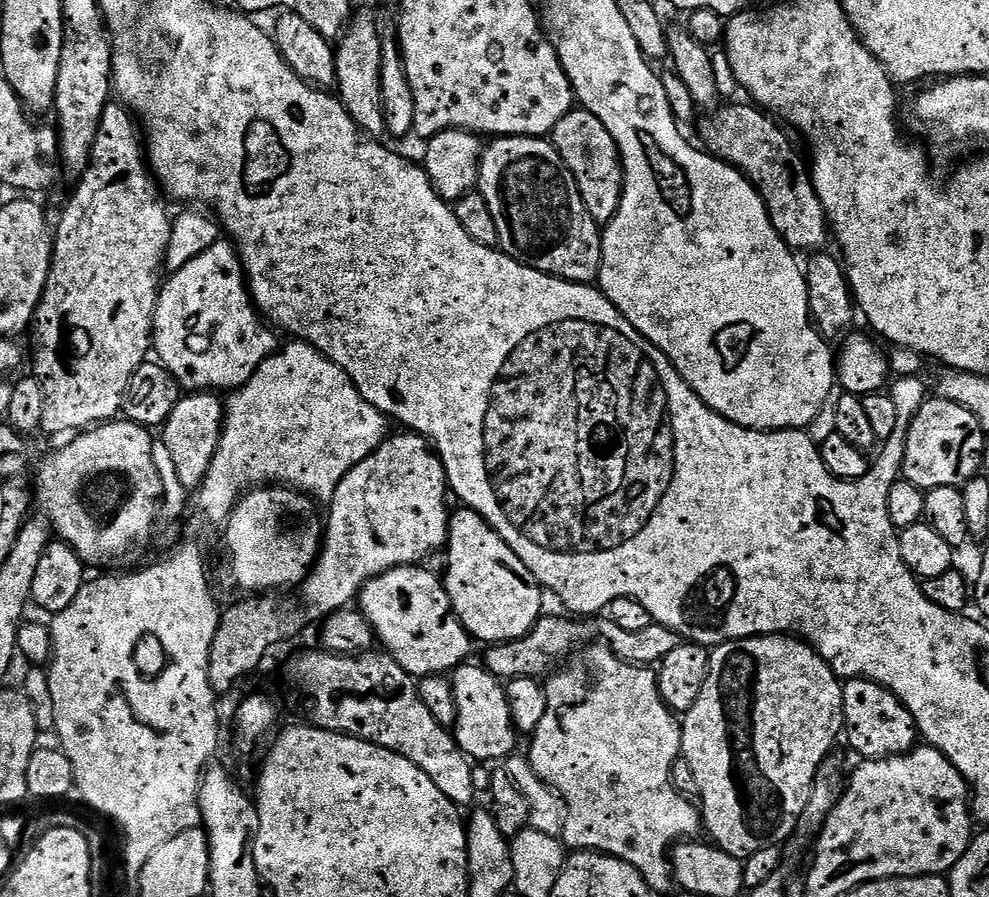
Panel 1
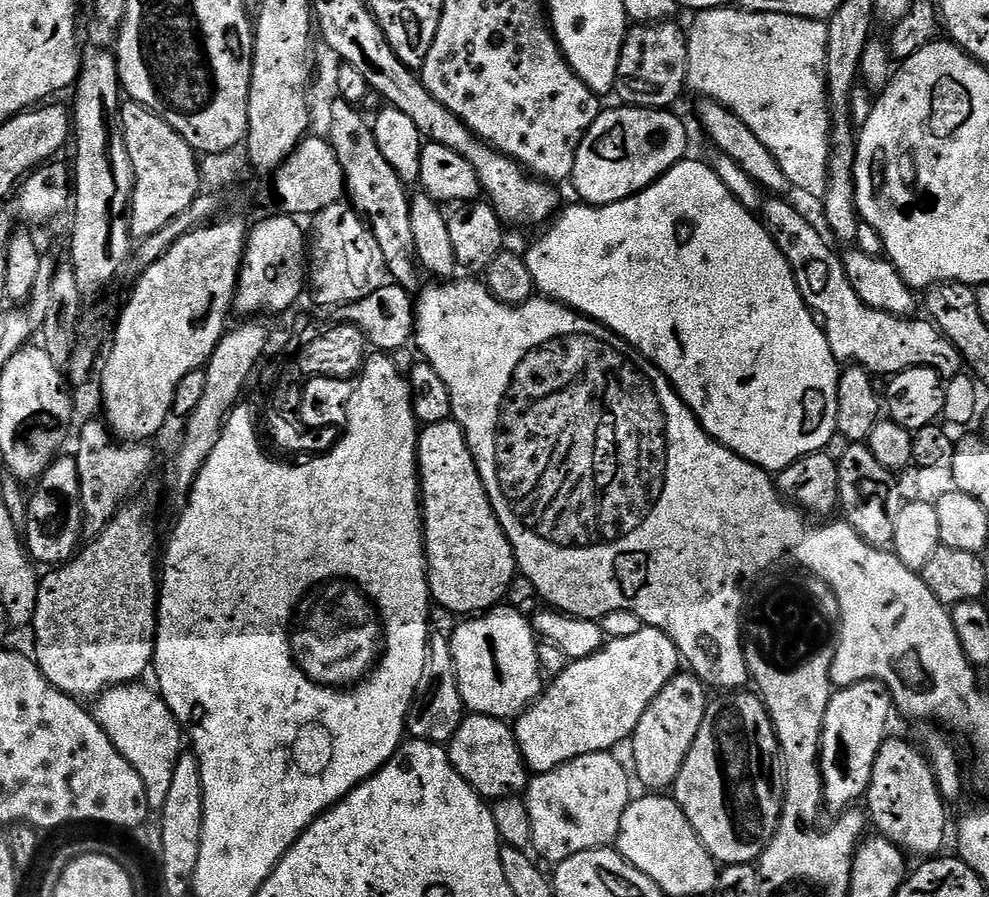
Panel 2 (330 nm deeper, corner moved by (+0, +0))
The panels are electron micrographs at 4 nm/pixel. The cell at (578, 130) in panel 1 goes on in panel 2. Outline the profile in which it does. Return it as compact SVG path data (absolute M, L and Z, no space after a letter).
M615 106L609 110L601 111L600 116L594 122L594 126L590 126L590 130L586 134L586 138L582 138L582 146L578 146L578 154L574 158L574 170L570 177L570 184L576 187L576 192L581 201L585 204L599 206L602 204L617 204L631 196L637 196L643 188L649 186L655 181L659 180L665 172L669 172L675 164L679 164L681 160L689 155L688 152L688 128L675 116L675 111L665 110L662 108L633 108L631 106Z

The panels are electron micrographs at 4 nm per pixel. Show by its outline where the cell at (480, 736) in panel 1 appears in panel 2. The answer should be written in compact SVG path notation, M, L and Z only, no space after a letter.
M647 626L631 638L608 640L602 651L590 654L590 658L569 662L562 674L551 677L540 697L515 717L516 741L529 773L549 772L574 758L582 758L582 754L612 752L615 744L620 744L623 740L625 743L631 737L642 714L646 714L646 706L658 698L658 690L662 690L670 678L678 675L681 668L678 646L674 646L674 642L662 630Z

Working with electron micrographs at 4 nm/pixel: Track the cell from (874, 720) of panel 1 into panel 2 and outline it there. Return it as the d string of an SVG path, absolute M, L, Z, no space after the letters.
M896 734L889 735L888 739L882 742L878 750L878 758L874 758L874 770L870 774L870 786L866 793L867 815L877 833L885 836L891 844L896 844L909 857L935 858L945 851L944 839L948 832L948 812L944 795L940 792L940 787L936 781L936 775L929 764L927 756L919 747L916 748L908 740Z

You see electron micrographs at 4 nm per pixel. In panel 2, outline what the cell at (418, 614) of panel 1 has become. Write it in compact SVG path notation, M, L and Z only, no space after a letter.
M504 607L489 608L487 612L461 619L464 621L456 629L451 629L450 639L458 690L462 694L465 709L478 716L493 716L499 720L511 721L540 697L546 687L546 680L540 671L538 637L531 619L527 615L524 617L516 608Z

